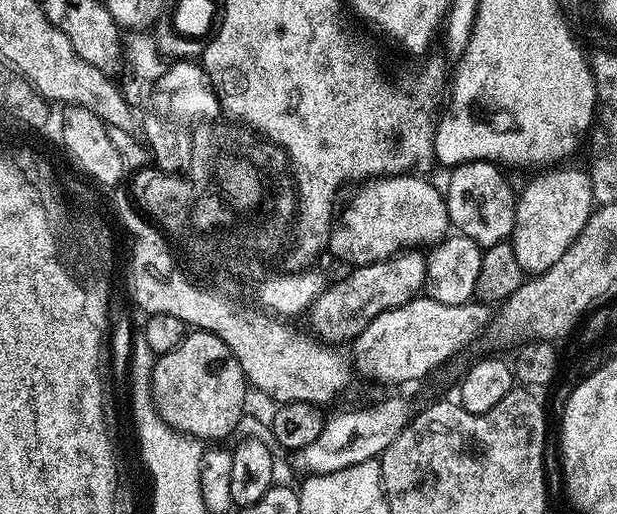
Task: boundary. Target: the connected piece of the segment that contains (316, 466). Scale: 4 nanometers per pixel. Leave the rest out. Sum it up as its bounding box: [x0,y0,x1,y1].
[293,396,412,476]

